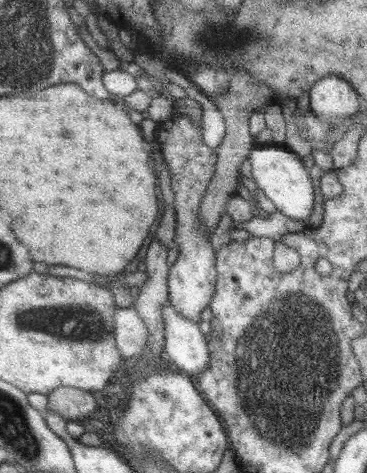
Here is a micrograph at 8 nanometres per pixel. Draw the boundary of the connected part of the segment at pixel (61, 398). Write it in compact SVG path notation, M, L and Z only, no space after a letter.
M56 387L48 395L47 413L54 413L68 421L82 421L86 414L96 408L90 391L82 388Z

